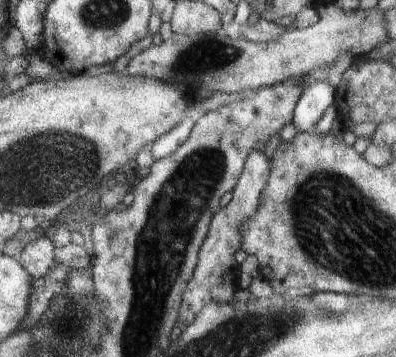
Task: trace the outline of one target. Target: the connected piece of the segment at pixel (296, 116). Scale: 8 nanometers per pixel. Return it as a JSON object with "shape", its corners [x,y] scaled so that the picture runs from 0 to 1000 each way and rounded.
{"shape":[[[793,210],[790,221],[803,224],[763,252],[742,303],[737,342],[750,373],[788,373],[801,342],[843,286],[841,246],[821,224],[823,213]]]}

